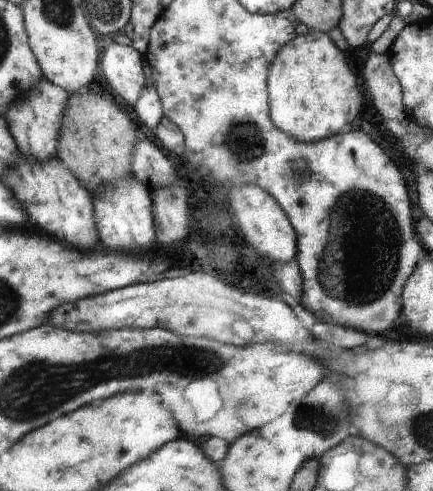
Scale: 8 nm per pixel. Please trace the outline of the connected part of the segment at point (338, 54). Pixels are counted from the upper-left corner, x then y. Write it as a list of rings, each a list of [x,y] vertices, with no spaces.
[[[311,31],[286,42],[275,53],[269,66],[269,104],[274,125],[301,142],[317,142],[337,134],[347,122],[351,122],[361,110],[361,94],[357,90],[357,78],[345,62],[344,52],[333,44],[326,32]]]

